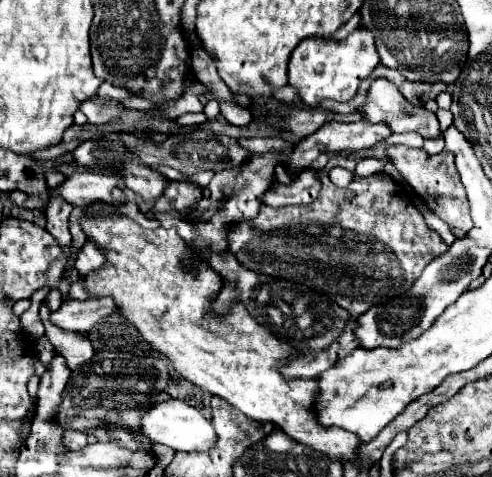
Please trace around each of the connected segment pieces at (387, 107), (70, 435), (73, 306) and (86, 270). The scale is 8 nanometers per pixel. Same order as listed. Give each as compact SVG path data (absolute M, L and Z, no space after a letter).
M376 78L372 82L364 116L368 122L384 122L398 134L418 132L426 140L436 140L442 134L436 114L428 112L424 106L414 106L404 100L398 88L386 78Z
M66 430L64 446L68 450L82 450L88 444L88 434L84 430Z
M88 298L88 300L68 300L58 312L50 314L50 322L62 330L82 330L88 332L98 320L114 314L118 308L112 298Z
M88 240L88 242L80 248L80 252L78 252L78 256L76 256L76 262L74 262L74 266L76 266L80 278L84 278L84 276L90 274L90 272L100 270L104 264L106 264L104 250L100 250L92 240Z

